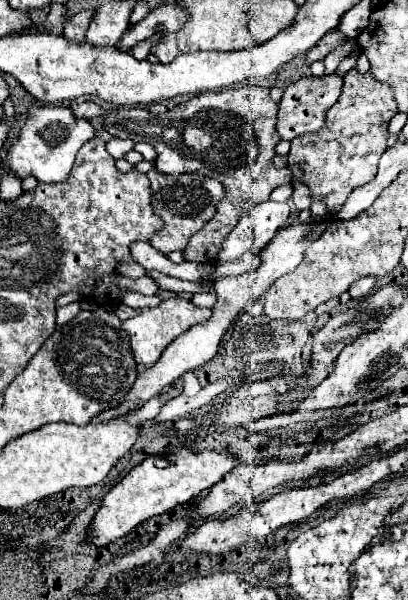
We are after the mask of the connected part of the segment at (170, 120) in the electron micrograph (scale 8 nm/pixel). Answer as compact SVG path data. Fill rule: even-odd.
M246 84L242 88L192 96L160 116L152 116L144 108L140 110L142 116L138 116L138 108L132 108L132 142L134 136L138 136L138 124L142 124L140 140L148 140L148 144L156 148L158 172L200 172L224 184L224 200L218 202L216 214L190 238L184 248L184 260L212 264L216 262L224 238L238 220L252 206L268 200L276 186L292 182L292 172L280 172L272 162L276 156L276 144L280 142L276 132L278 104L270 98L270 88Z

